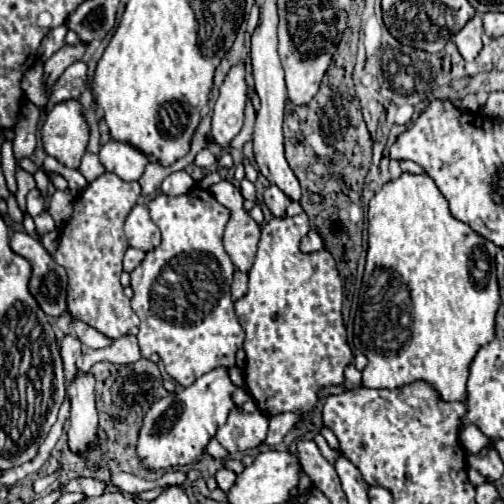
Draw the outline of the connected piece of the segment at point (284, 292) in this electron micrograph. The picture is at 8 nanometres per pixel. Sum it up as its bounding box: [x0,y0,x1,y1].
[236,215,354,415]

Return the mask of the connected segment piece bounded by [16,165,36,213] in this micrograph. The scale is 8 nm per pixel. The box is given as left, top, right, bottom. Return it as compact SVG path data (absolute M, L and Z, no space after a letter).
M16 165L16 183L18 183L16 199L18 199L18 205L20 205L20 209L26 213L26 193L28 193L30 189L34 189L34 187L36 187L36 183L34 183L34 177L32 177L32 173L24 171L20 165Z

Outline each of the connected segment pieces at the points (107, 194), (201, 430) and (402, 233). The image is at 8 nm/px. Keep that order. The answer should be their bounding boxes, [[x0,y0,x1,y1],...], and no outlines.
[[54,173,140,339],[138,367,236,469],[354,173,500,403]]

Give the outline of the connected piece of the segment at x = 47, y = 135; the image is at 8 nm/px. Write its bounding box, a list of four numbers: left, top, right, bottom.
[42,101,88,169]

